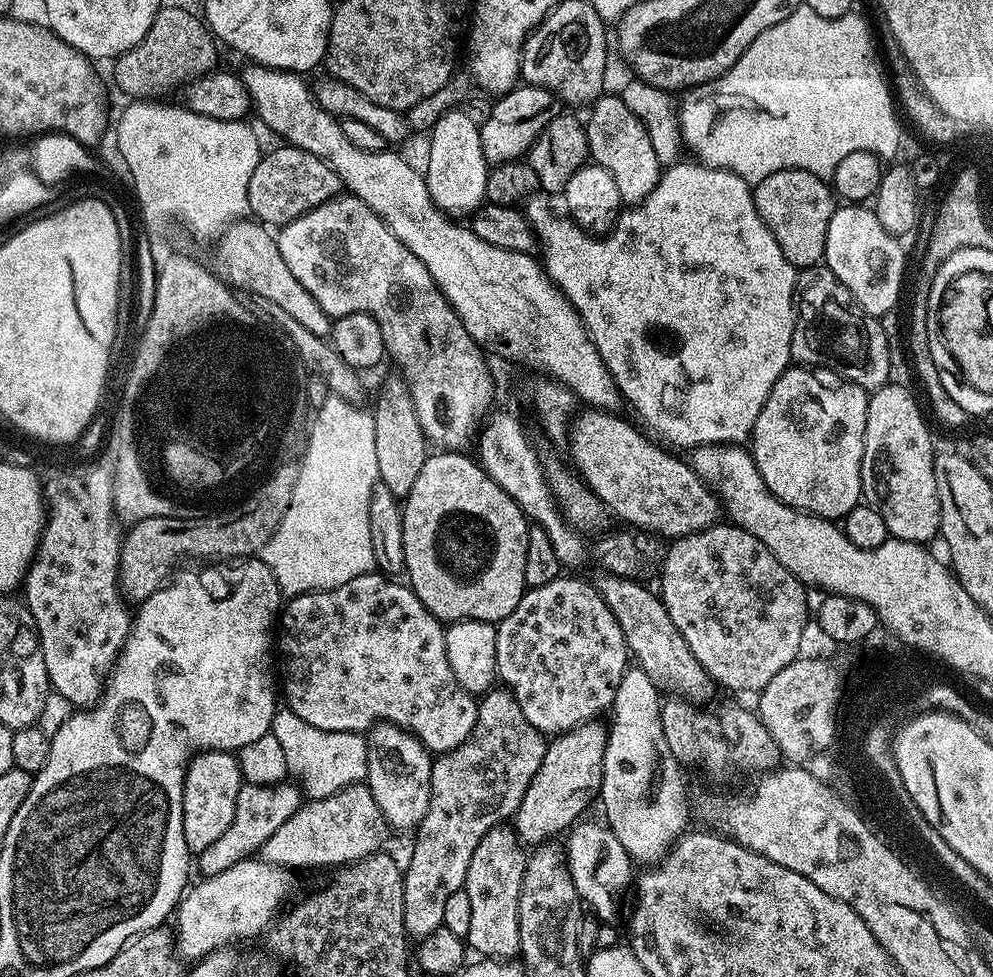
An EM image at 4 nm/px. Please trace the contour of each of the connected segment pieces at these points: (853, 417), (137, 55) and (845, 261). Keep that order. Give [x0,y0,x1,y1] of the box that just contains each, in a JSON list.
[[750,366,869,522],[111,7,217,102],[823,206,906,318]]

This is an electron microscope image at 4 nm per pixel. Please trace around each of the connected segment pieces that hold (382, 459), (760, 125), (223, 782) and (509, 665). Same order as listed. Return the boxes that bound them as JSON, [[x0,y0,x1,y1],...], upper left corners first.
[[371,374,430,498],[682,6,900,186],[182,752,242,854],[496,578,630,734]]

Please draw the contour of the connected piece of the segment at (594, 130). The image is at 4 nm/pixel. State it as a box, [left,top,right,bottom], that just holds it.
[586,95,662,205]

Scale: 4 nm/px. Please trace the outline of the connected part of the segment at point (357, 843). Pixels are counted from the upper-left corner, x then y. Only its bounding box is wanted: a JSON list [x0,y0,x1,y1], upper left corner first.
[260,782,392,870]

